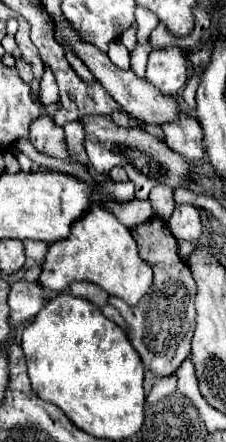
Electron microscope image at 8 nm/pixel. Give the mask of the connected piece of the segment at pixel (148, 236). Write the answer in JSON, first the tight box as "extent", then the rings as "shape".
{"extent":[108,218,196,376],"shape":[[[150,218],[144,224],[134,226],[132,236],[136,238],[140,246],[140,256],[152,266],[154,270],[154,284],[150,292],[146,294],[146,300],[138,304],[138,308],[126,308],[122,300],[116,296],[108,298],[108,304],[112,304],[128,322],[130,326],[130,340],[136,352],[140,352],[144,364],[158,376],[168,376],[178,370],[178,366],[188,358],[190,354],[190,340],[194,334],[194,292],[196,284],[192,278],[190,268],[178,254],[178,242],[168,230],[166,222],[160,218]]]}

